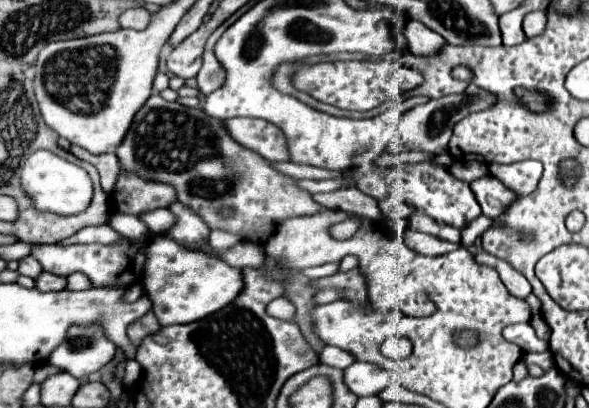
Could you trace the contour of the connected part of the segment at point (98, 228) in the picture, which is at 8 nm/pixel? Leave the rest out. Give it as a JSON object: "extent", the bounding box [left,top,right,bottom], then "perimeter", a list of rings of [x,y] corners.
{"extent":[64,225,120,243],"perimeter":[[[92,225],[78,231],[64,243],[116,243],[118,237],[120,235],[110,225]]]}

